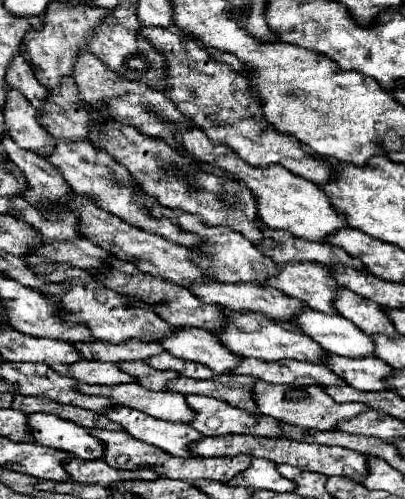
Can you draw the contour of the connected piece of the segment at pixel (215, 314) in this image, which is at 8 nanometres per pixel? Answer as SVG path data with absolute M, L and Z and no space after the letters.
M114 258L110 264L112 264L110 266L110 272L104 276L106 286L112 288L112 290L116 290L118 294L124 294L124 296L128 294L128 296L142 298L144 302L164 302L166 306L158 308L156 312L168 324L172 324L176 328L184 328L184 326L204 328L204 330L210 330L210 332L218 332L218 330L222 330L226 326L228 316L224 314L224 310L218 304L202 304L202 300L200 298L194 298L194 294L188 288L170 284L164 278L154 278L150 274L144 274L132 262L124 262L124 260Z

